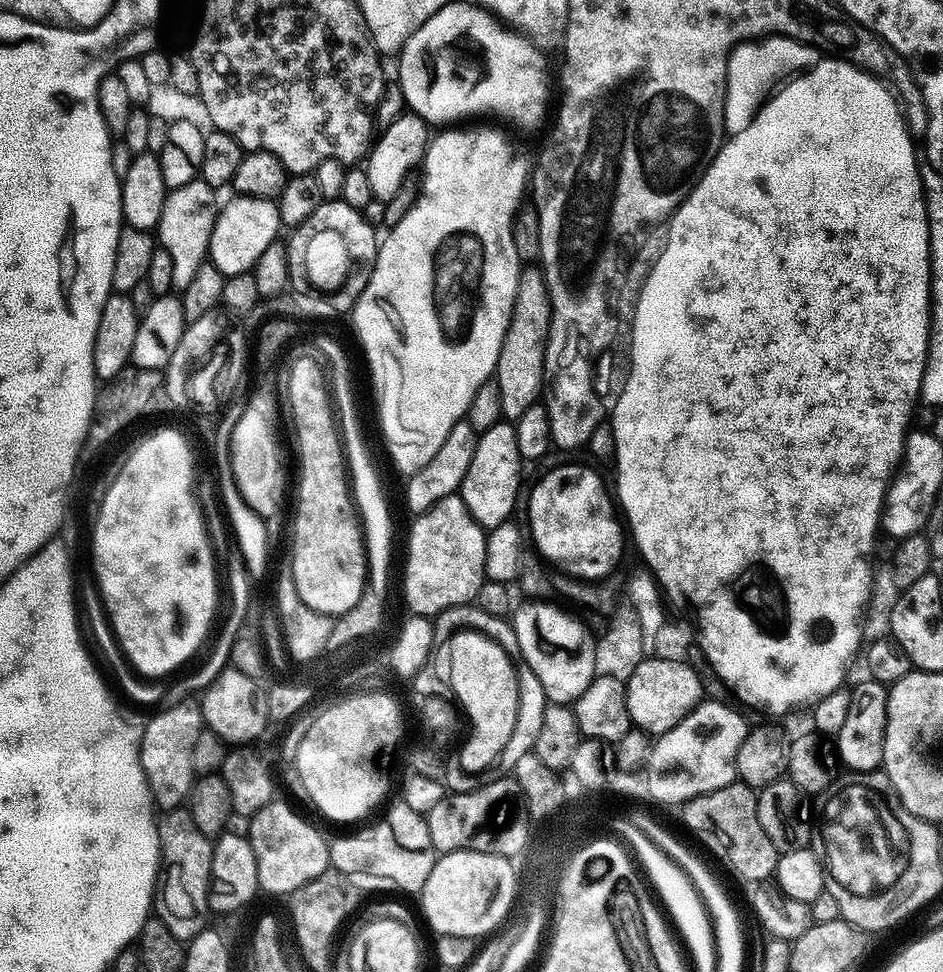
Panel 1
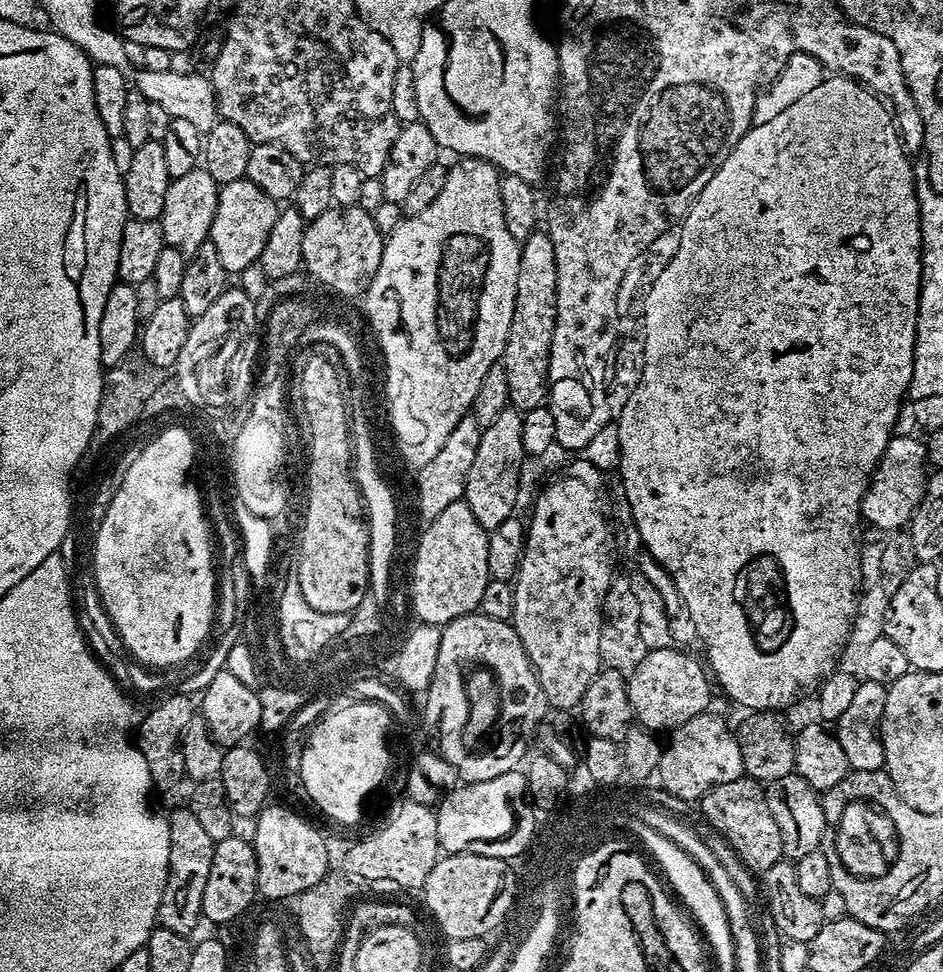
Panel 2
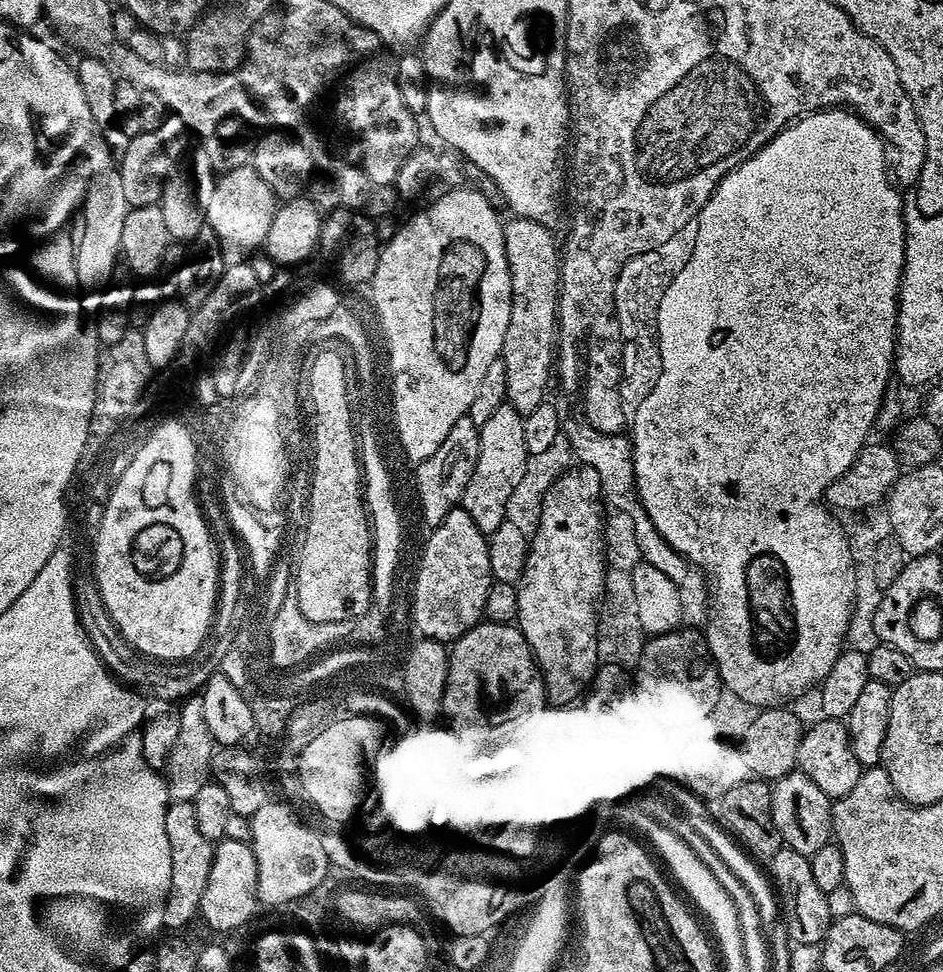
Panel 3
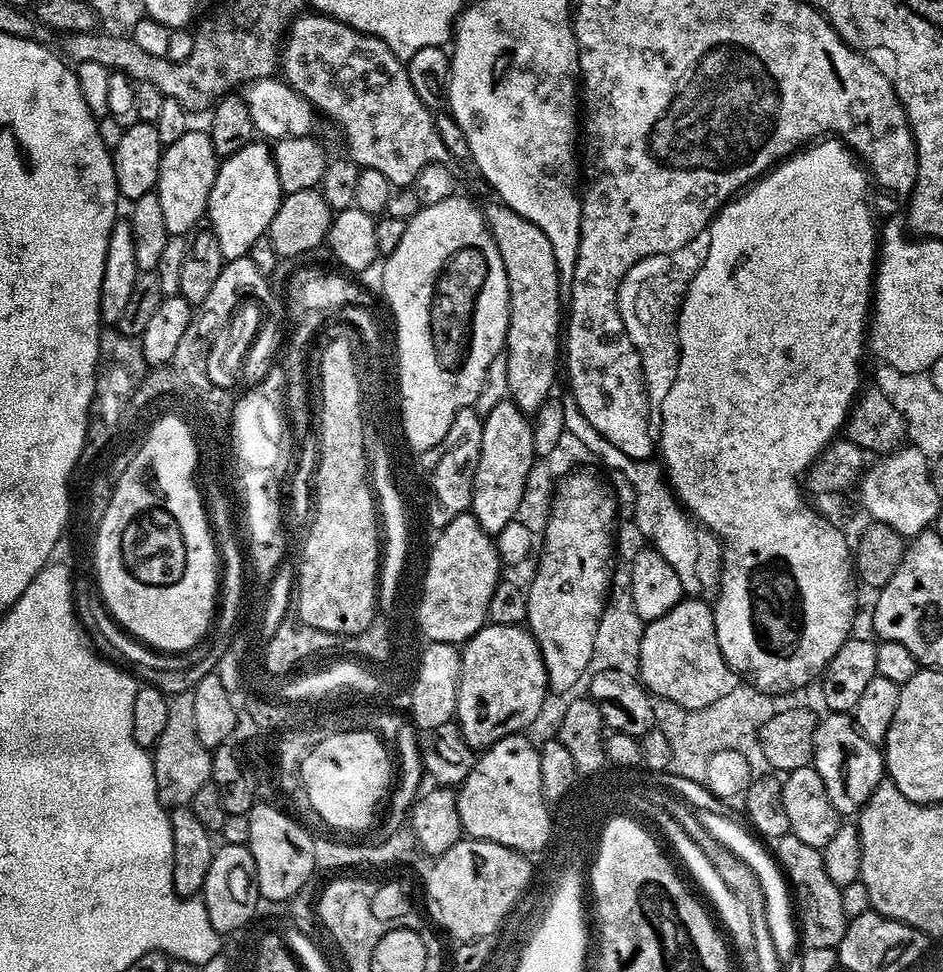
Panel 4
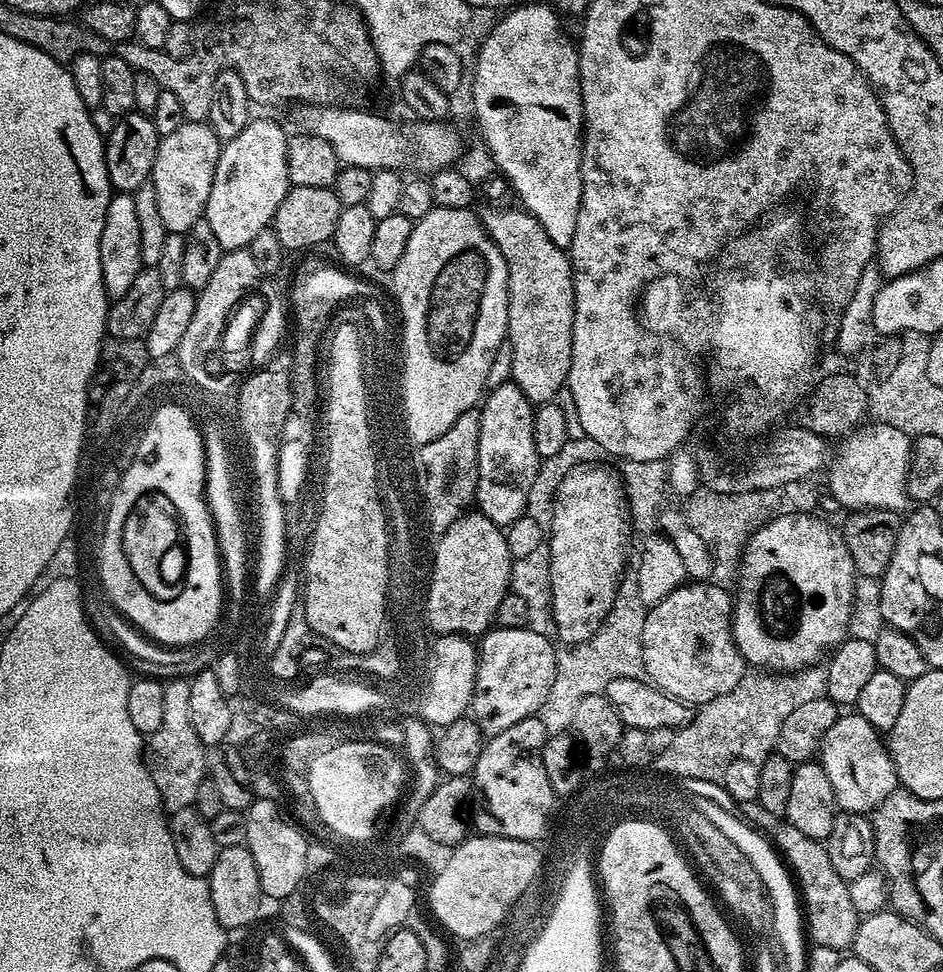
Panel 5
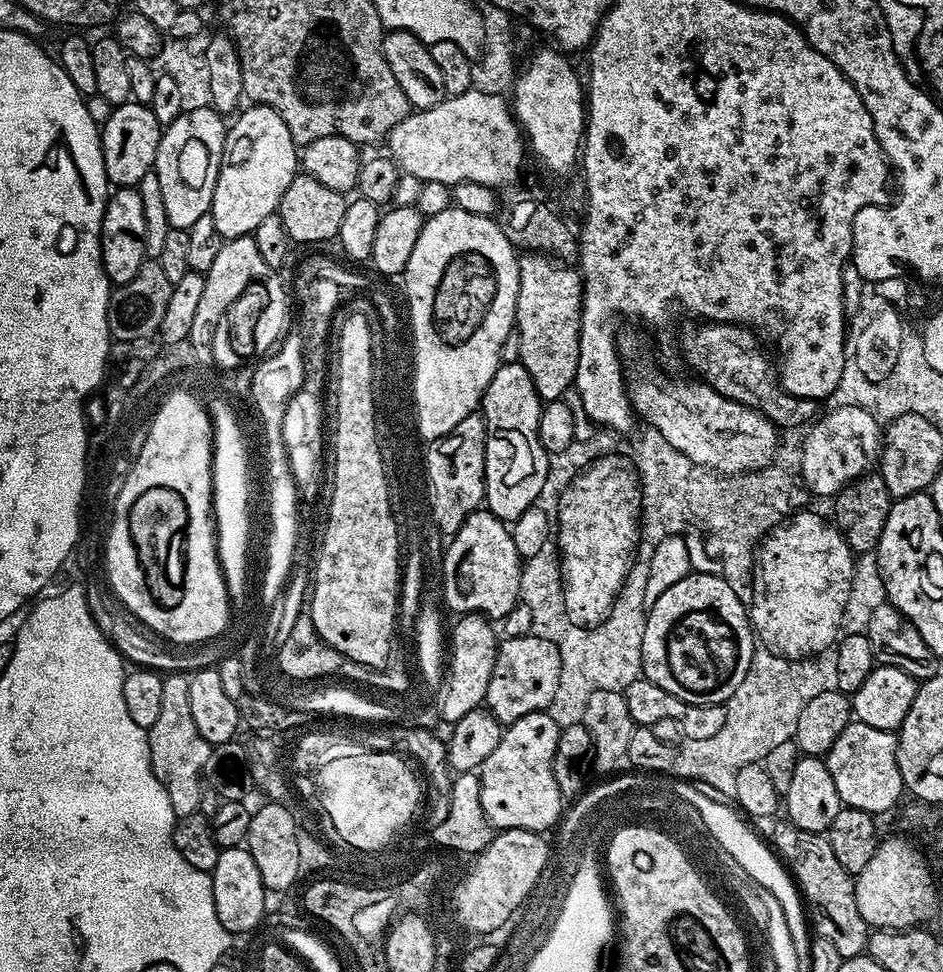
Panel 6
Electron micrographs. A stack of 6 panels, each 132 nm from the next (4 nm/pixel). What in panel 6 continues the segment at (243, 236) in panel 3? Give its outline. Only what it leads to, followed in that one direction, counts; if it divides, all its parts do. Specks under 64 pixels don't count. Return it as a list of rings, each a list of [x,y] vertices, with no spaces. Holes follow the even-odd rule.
[[[264,104],[246,108],[227,129],[218,184],[214,186],[211,214],[218,234],[225,240],[251,236],[265,218],[279,209],[286,186],[298,174],[298,145],[292,141],[290,130],[286,130],[286,122]]]

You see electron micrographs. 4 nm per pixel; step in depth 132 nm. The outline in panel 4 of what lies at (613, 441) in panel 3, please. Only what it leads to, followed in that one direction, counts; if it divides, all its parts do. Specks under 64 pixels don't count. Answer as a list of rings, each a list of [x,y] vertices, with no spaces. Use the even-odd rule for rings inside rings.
[[[565,399],[564,409],[566,410],[564,431],[574,434],[579,441],[585,443],[593,457],[596,455],[606,467],[621,472],[628,479],[633,496],[631,519],[636,521],[638,530],[642,530],[645,541],[652,549],[658,554],[662,554],[662,558],[666,558],[666,562],[670,562],[670,566],[674,566],[674,574],[678,574],[678,582],[682,582],[682,590],[688,594],[691,583],[695,580],[695,577],[690,575],[690,570],[694,570],[692,556],[695,537],[692,536],[691,529],[687,528],[693,517],[688,515],[679,503],[674,502],[674,493],[666,483],[666,476],[661,465],[652,459],[631,460],[629,456],[622,454],[622,450],[618,450],[618,446],[606,442],[606,438],[602,438],[602,434],[598,434],[598,430],[594,430],[594,426],[590,426],[590,422],[586,422],[586,414],[582,414],[582,410],[578,410],[575,399]]]

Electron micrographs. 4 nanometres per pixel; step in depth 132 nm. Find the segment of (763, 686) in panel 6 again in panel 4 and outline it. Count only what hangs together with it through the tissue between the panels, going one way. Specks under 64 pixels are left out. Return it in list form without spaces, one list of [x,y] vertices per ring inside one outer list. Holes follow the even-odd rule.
[[[740,682],[734,690],[730,690],[730,694],[718,698],[718,702],[710,702],[710,706],[683,708],[669,700],[657,699],[654,707],[656,724],[662,734],[666,734],[666,742],[670,742],[671,771],[688,782],[703,782],[710,754],[718,754],[718,750],[751,753],[757,747],[762,726],[766,726],[774,714],[791,708],[811,708],[817,714],[823,713],[826,709],[826,694],[822,694],[819,682],[783,694],[759,692],[751,684]]]

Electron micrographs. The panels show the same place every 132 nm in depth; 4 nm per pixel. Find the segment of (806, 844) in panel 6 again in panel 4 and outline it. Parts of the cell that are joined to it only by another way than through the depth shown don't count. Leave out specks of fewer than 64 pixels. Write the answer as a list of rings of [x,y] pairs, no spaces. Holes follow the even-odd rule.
[[[791,834],[774,841],[774,859],[783,871],[790,885],[791,899],[794,901],[794,912],[798,917],[799,939],[804,948],[836,948],[842,942],[842,934],[846,934],[846,926],[850,917],[842,910],[842,894],[834,882],[830,882],[830,874],[826,874],[823,851],[814,846],[806,846],[802,838]]]

